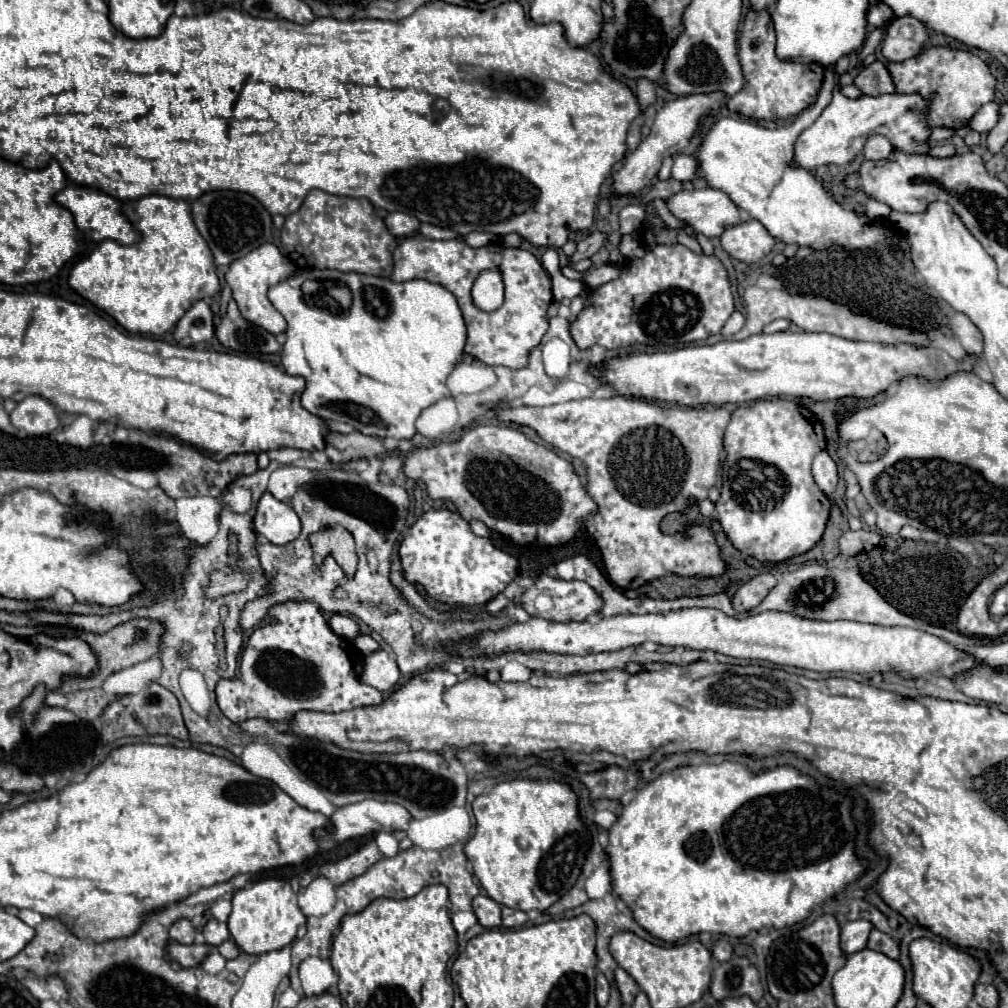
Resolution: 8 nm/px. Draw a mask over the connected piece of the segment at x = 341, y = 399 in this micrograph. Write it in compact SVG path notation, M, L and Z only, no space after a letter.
M308 270L272 286L268 298L288 322L282 366L288 374L306 380L300 404L310 414L346 422L366 436L410 440L416 436L414 424L420 412L442 398L450 398L446 378L462 362L466 326L454 294L444 286L426 280L392 282L354 272Z

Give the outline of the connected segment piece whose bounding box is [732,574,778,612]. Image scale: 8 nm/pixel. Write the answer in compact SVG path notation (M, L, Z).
M758 574L754 578L750 578L748 582L740 584L734 598L732 598L732 606L736 612L748 612L750 608L758 606L766 594L776 586L776 578L772 574Z

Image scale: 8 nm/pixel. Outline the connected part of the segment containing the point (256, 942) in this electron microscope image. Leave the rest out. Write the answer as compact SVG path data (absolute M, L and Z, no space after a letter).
M266 878L254 886L236 890L232 896L232 914L227 926L238 948L246 954L266 954L288 946L302 924L306 924L306 916L300 912L296 892L286 880Z

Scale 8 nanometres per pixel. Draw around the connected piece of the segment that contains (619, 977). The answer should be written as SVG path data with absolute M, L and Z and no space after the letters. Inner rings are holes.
M618 968L616 970L616 984L618 984L618 990L622 994L624 1004L632 1004L634 1002L634 996L640 992L638 984L634 982L634 978L628 972L624 972L622 968Z

